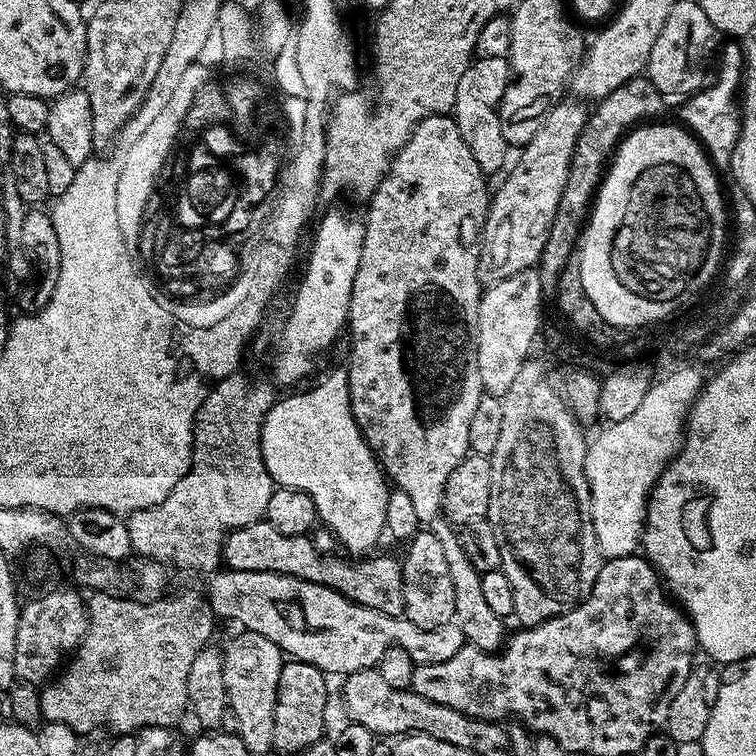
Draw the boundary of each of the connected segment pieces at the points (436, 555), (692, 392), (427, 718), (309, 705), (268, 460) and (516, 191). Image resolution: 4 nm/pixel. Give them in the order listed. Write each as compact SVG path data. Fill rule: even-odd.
M421 530L407 541L408 553L402 556L402 586L404 587L404 616L414 622L422 630L434 630L438 626L446 626L454 620L454 581L450 579L450 565L446 563L446 550L442 550L442 542L434 533Z
M676 369L674 373L672 379L649 383L638 410L622 422L609 423L608 429L589 443L584 469L592 491L591 521L603 559L630 556L639 549L652 487L682 447L688 412L705 380L694 371Z
M360 668L351 672L343 677L342 684L347 719L366 726L366 730L375 732L377 737L399 738L405 734L433 736L442 742L450 742L450 746L462 746L462 750L470 750L473 754L486 754L495 748L509 747L508 729L503 723L468 716L442 702L430 702L430 698L422 698L422 694L412 691L411 687L394 689L376 668Z
M287 661L279 675L274 708L273 749L278 753L301 753L323 739L326 706L328 704L327 675L308 663Z
M347 367L336 368L321 384L296 392L293 396L282 395L266 414L261 428L261 452L266 469L276 486L293 488L305 492L313 500L319 521L336 535L339 547L345 553L360 558L371 553L380 535L385 535L386 502L390 491L384 469L376 460L376 455L364 441L358 422L350 406Z
M572 98L554 105L541 122L538 134L534 134L534 138L530 138L530 142L519 149L520 157L512 173L501 182L497 192L495 189L488 206L480 245L480 266L489 281L510 278L539 265L558 202L566 190L574 146L582 134L588 114L589 109Z

